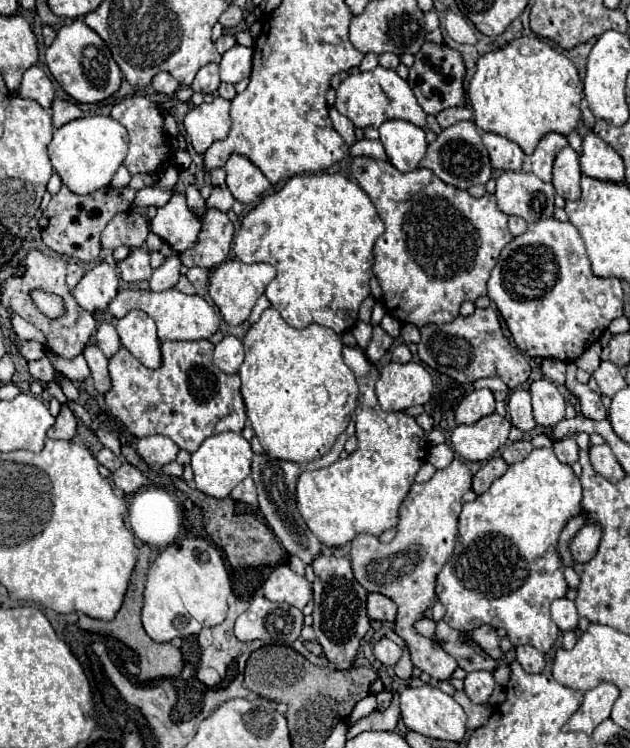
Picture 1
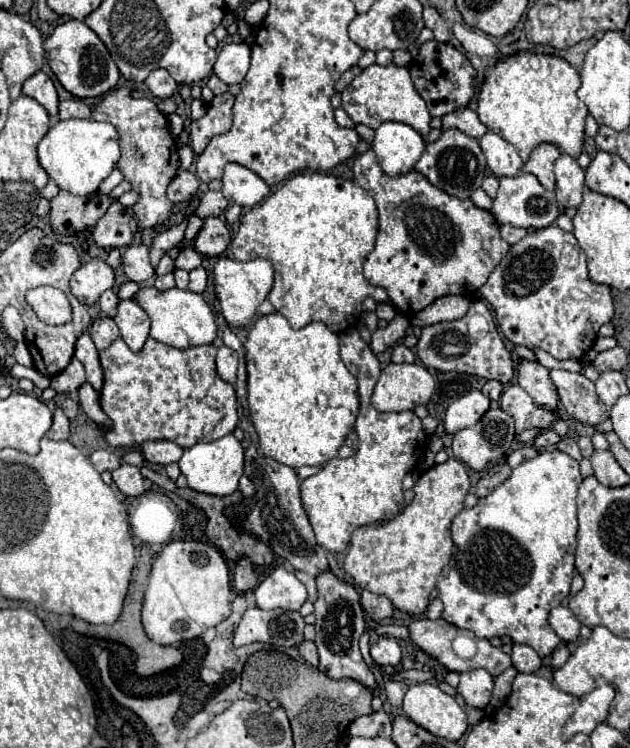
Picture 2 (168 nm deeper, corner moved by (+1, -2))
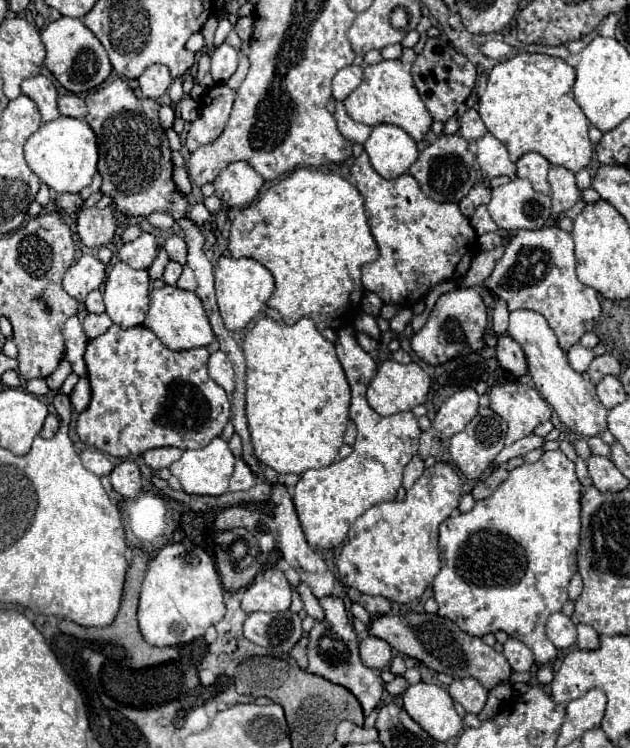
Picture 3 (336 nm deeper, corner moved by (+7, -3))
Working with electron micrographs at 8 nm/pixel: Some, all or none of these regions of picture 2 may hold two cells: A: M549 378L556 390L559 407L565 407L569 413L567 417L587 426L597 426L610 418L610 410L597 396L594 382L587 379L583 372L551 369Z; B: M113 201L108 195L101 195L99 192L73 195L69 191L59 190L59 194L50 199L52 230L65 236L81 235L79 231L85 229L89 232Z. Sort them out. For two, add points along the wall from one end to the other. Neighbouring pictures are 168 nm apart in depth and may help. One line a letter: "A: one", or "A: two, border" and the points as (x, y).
A: one
B: one

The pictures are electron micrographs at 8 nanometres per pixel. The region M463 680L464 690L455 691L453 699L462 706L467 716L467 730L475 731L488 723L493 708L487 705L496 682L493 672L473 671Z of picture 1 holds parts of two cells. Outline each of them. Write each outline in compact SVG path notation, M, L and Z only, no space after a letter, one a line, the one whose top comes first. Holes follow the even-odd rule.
M473 671L467 674L463 680L463 691L466 692L472 703L487 705L496 685L493 672Z
M465 691L455 692L453 699L462 706L462 709L464 709L467 716L467 730L473 732L478 730L478 727L486 725L494 709L489 705L472 703Z

